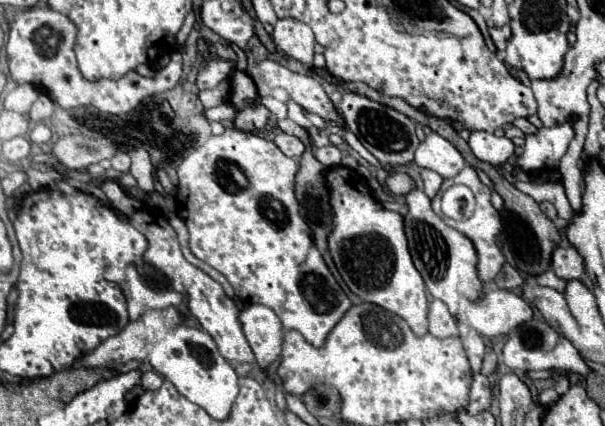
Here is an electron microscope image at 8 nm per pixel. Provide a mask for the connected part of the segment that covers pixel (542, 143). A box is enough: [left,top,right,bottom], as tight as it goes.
[517,122,573,172]

